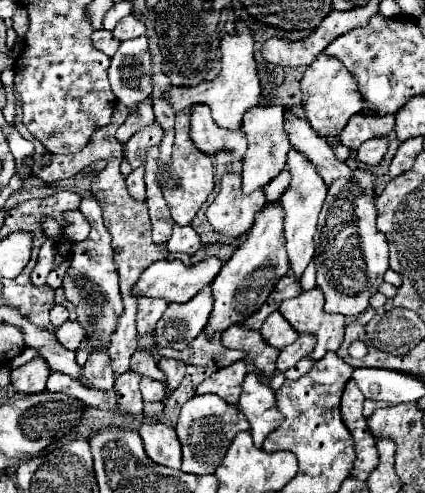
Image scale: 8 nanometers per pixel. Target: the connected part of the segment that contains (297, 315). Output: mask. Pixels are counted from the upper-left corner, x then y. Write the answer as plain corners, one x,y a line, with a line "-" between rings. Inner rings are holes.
319,288
301,292
293,300
283,302
279,312
299,334
313,334
317,338
317,344
309,354
311,360
317,362
327,352
339,350
345,336
345,318
323,310
323,296

